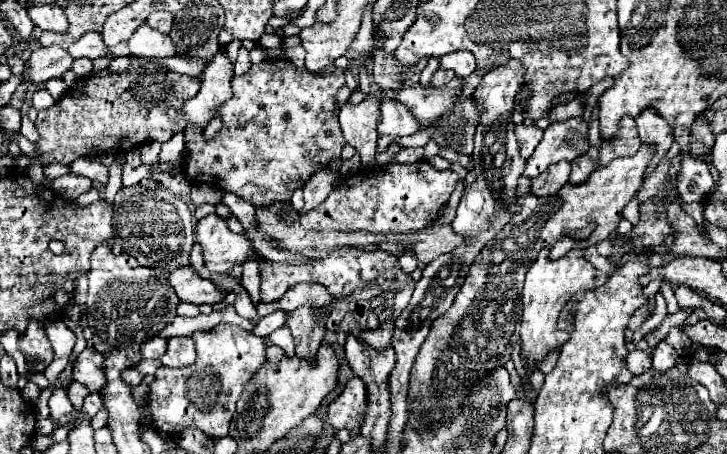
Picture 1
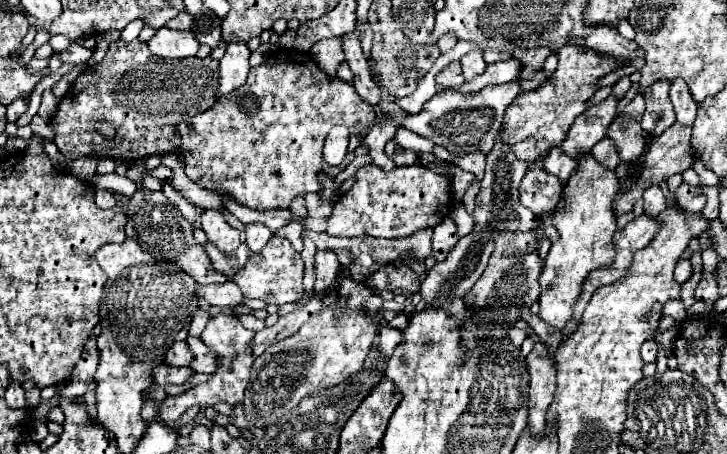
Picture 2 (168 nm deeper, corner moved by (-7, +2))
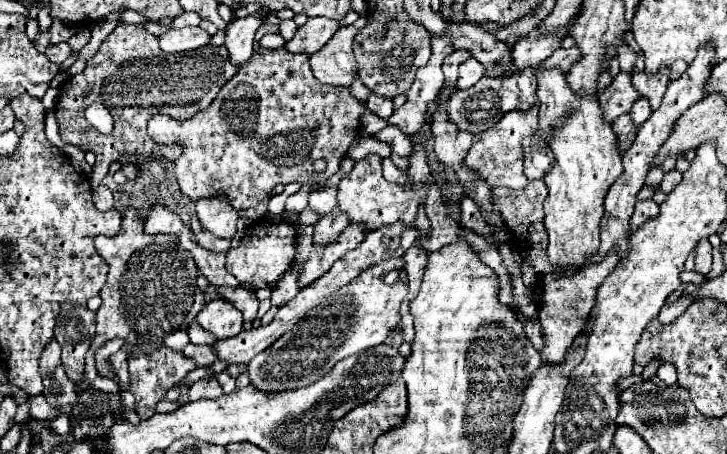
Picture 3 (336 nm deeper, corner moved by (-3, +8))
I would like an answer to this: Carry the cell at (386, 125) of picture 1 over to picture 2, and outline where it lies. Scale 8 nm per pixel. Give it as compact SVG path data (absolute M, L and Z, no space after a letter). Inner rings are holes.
M538 71L526 79L516 79L506 85L490 85L476 93L460 93L460 91L452 91L452 89L440 91L424 105L422 113L406 115L404 127L426 137L426 139L432 139L436 145L446 147L450 153L452 151L460 151L460 153L482 151L484 155L488 155L490 149L494 147L494 141L502 127L502 117L504 117L506 107L510 107L518 95L540 89L550 77L552 75Z

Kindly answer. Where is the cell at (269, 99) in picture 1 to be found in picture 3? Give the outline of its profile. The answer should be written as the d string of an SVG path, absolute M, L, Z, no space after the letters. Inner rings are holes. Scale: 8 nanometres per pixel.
M278 47L260 49L254 53L250 61L246 61L238 73L220 89L210 107L196 113L192 119L176 121L166 115L154 115L148 121L148 135L152 139L166 139L168 143L178 143L182 147L182 155L174 165L178 185L184 195L194 201L224 195L234 209L248 209L268 201L276 185L300 183L304 187L328 181L338 171L350 143L360 135L360 119L364 113L366 105L356 101L348 89L316 81L308 63L308 55L288 53L286 47ZM314 159L326 159L328 167L322 175L314 173Z

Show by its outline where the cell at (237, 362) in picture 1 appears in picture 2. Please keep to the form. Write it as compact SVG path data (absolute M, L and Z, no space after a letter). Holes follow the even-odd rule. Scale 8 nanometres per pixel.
M232 313L214 315L208 321L208 325L204 327L200 339L218 353L218 359L220 359L218 371L212 373L210 381L206 381L204 385L196 385L196 387L188 389L186 393L178 395L178 397L166 397L160 405L162 423L170 425L170 423L178 421L182 417L182 413L192 405L198 405L200 409L204 409L204 407L214 407L218 401L226 401L230 405L242 403L244 391L246 391L246 385L248 385L248 379L250 379L250 367L252 367L252 361L254 361L254 357L252 357L252 337L254 337L254 331L246 329L236 315L232 315Z

